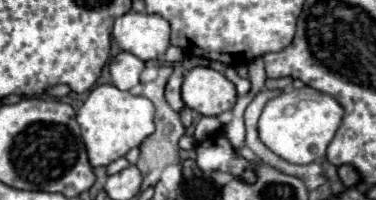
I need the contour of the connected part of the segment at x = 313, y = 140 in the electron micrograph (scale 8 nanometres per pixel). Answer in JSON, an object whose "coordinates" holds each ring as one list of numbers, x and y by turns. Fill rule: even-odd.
{"coordinates":[[304,86,300,90,284,92,270,100,260,116,258,132,260,140,278,156,292,164,312,164,326,156,326,148,332,142,340,122,344,118,344,108,336,98,320,90]]}

